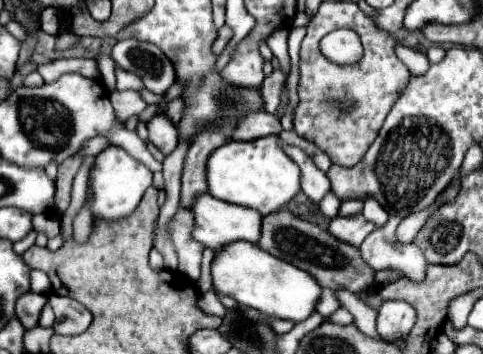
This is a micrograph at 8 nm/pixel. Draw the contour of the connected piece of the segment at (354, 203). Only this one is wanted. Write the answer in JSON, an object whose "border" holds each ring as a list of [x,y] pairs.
{"border":[[[346,200],[340,206],[340,216],[352,216],[352,214],[358,214],[358,212],[362,212],[360,200]]]}

